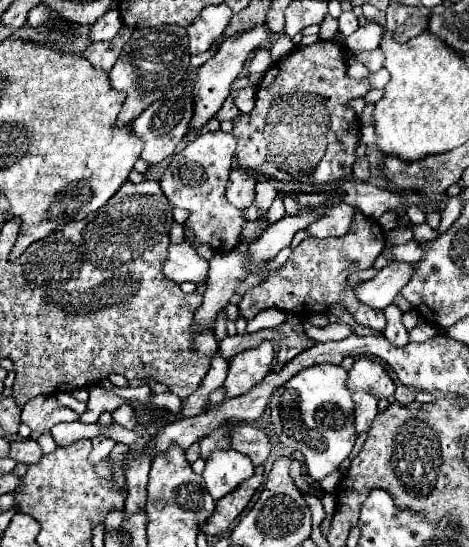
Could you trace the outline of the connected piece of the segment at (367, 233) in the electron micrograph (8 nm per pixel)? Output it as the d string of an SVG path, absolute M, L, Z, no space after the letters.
M355 210L351 230L345 236L325 238L325 240L319 240L319 238L303 240L293 250L289 260L279 270L275 270L271 276L267 276L267 282L245 292L243 300L239 302L241 316L245 320L251 320L255 314L259 314L265 308L279 308L283 312L311 316L311 314L325 312L335 302L341 302L347 306L347 310L353 314L353 318L359 324L369 326L377 332L383 332L385 328L383 312L377 312L375 308L365 308L365 304L357 304L357 298L353 296L355 286L347 286L349 274L371 268L375 258L383 252L383 246L385 246L383 230L379 226L371 226L375 224L371 220L363 228L363 220L369 220L369 218L363 216L363 212Z

